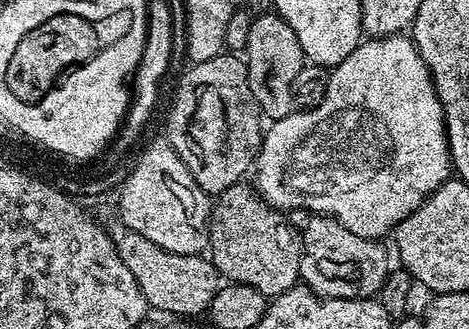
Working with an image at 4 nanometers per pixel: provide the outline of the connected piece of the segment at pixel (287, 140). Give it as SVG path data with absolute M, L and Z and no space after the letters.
M406 34L363 39L333 68L328 90L318 104L289 112L265 129L253 176L258 195L287 214L293 208L307 208L310 214L333 216L360 238L381 241L382 236L389 237L396 225L452 176L440 98L413 39Z

